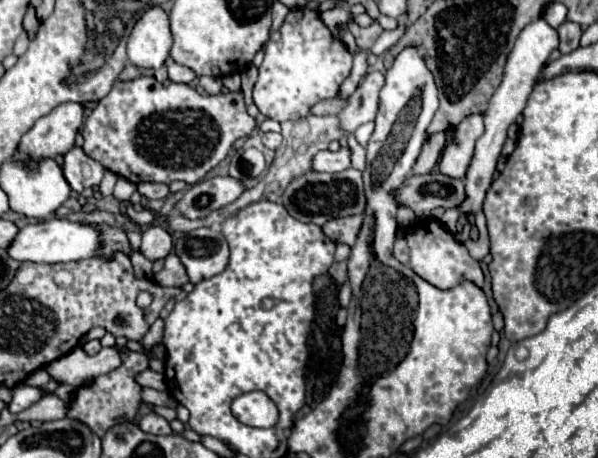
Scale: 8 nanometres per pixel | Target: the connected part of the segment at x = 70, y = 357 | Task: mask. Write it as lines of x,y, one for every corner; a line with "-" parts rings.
74,347
66,357
58,357
58,361
50,361
50,365
44,365
42,369
62,385
80,387
86,379
104,375
118,365
120,353
114,347
104,347
96,355
88,355
82,347

